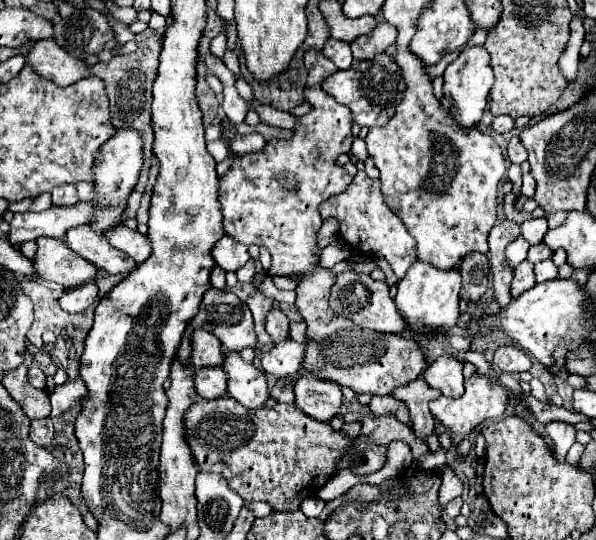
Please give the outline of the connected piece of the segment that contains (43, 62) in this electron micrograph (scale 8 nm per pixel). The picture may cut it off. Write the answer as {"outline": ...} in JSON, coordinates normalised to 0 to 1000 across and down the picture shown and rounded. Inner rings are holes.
{"outline":[[[87,70],[64,74],[47,96],[44,115],[50,115],[50,122],[67,141],[87,148],[97,159],[114,159],[141,141],[151,141],[151,126],[134,107],[117,104]]]}

